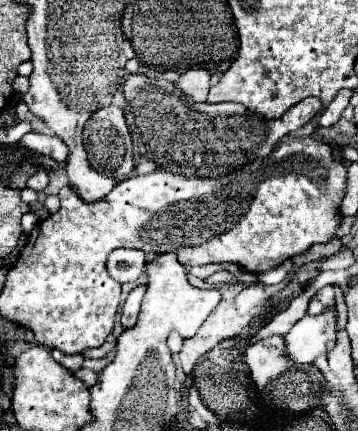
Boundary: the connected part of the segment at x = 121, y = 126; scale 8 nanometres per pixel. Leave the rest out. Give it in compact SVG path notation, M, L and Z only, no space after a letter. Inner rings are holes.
M109 105L103 109L97 109L85 123L83 129L83 143L87 149L87 157L89 157L89 165L99 171L101 175L109 175L115 179L121 179L123 175L129 175L133 169L133 141L131 141L131 133L127 129L125 123L125 115L121 107Z

